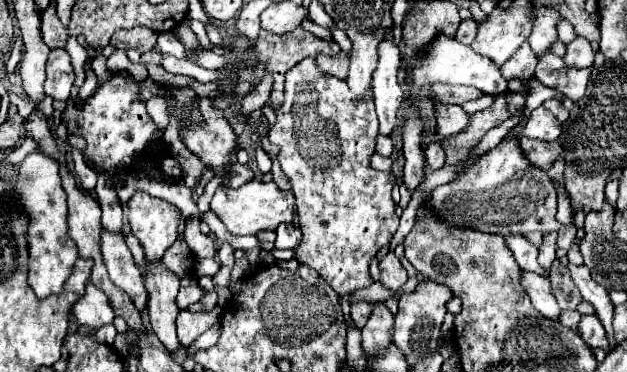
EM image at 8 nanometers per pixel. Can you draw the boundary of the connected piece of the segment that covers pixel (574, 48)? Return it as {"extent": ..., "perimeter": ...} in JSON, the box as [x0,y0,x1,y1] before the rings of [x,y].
{"extent":[564,38,594,68],"perimeter":[[[576,38],[574,42],[568,44],[568,52],[564,56],[564,62],[568,66],[576,66],[576,68],[588,68],[594,62],[594,52],[590,48],[590,44],[584,38]]]}

